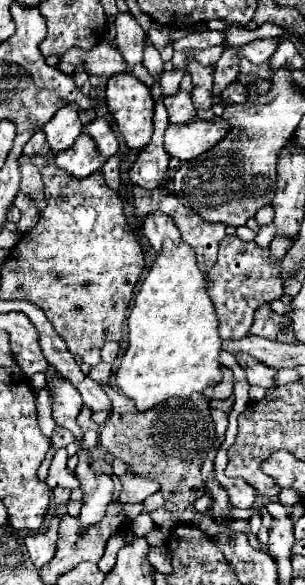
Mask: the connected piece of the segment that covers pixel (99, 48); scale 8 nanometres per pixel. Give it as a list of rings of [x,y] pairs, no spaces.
[[[99,42],[95,48],[91,50],[79,50],[79,48],[71,48],[67,54],[63,54],[63,58],[59,58],[57,64],[61,70],[71,72],[77,66],[83,66],[87,70],[87,74],[95,74],[95,76],[113,76],[119,72],[129,72],[135,78],[139,78],[143,84],[153,86],[153,78],[149,76],[149,72],[145,70],[143,64],[137,66],[129,66],[121,54],[117,50],[113,50],[107,42]]]

